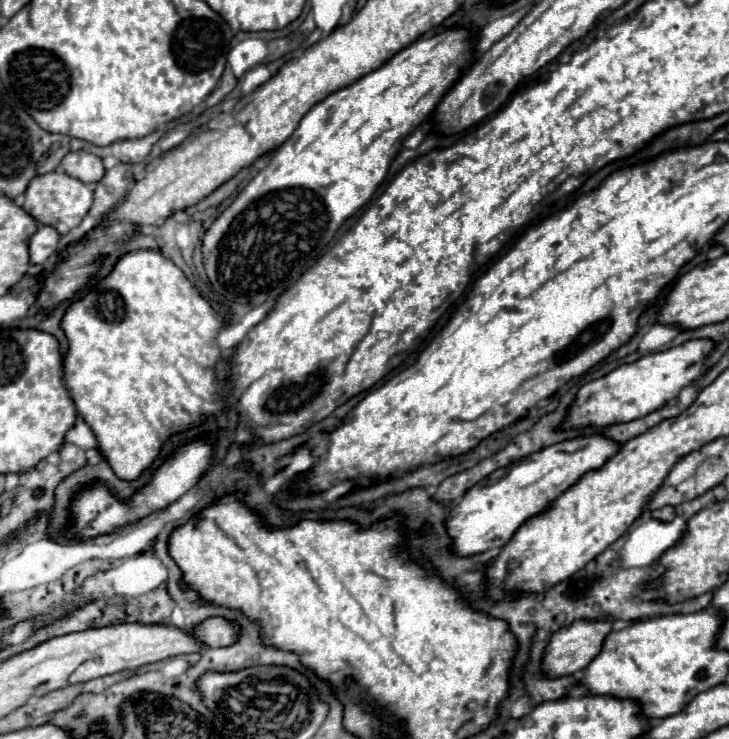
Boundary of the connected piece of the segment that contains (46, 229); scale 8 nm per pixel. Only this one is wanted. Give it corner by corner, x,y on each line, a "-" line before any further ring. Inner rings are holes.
42,225
32,237
30,237
30,263
38,265
44,263
50,255
58,253
60,235
54,227

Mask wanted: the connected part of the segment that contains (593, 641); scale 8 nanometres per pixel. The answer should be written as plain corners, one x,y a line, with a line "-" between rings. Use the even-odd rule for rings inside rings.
578,619
572,625
562,627
550,637
550,645
546,649
544,657
544,671
548,677
562,677
562,675
574,675
588,667
588,663
602,651
604,639
612,631
612,621
610,619
598,619
598,621
588,621
588,619

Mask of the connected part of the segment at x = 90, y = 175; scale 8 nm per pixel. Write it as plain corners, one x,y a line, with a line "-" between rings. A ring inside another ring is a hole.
86,151
68,153
62,159
62,169
64,173
68,173
74,179
80,179
82,183
98,183
106,173
102,159

